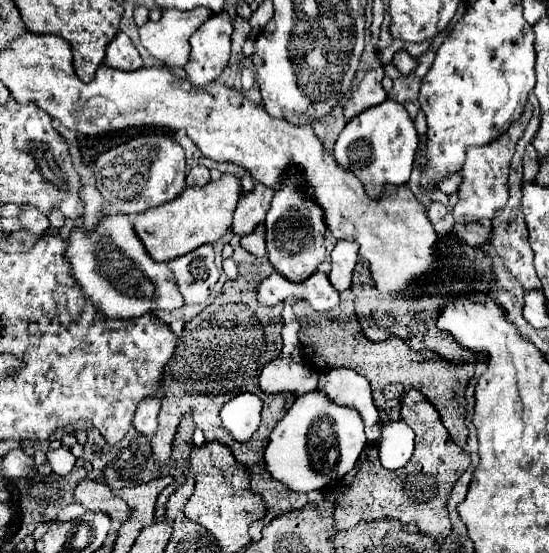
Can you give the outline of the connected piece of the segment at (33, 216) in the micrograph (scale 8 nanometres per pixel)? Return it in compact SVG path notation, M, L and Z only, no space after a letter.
M19 206L19 222L23 226L23 230L31 232L31 234L45 234L45 230L49 228L49 220L45 214L41 214L39 210L35 210L35 206Z

